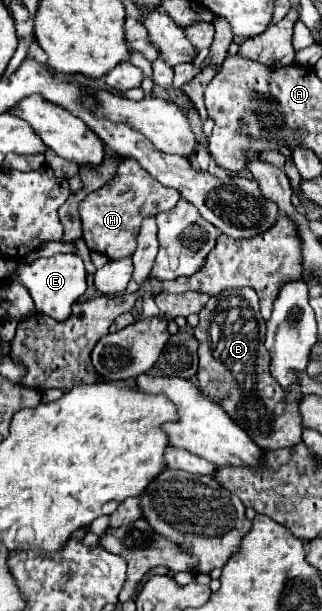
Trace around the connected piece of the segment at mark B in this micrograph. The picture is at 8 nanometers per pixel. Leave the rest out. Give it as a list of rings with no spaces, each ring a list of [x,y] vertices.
[[[250,287],[226,289],[226,293],[210,297],[198,315],[200,323],[194,329],[200,341],[196,381],[202,393],[220,405],[258,447],[282,449],[296,445],[302,439],[300,413],[296,409],[296,399],[300,401],[302,393],[298,385],[282,389],[270,373],[270,355],[264,347],[266,321],[262,321],[256,291]]]

